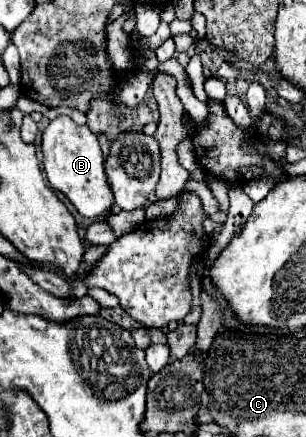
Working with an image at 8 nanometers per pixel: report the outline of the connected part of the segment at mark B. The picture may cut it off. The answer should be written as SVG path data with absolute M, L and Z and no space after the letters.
M58 115L50 121L42 135L42 153L44 171L50 181L50 187L64 193L82 217L94 219L112 207L114 197L110 193L110 187L106 185L100 143L98 137L86 125L76 125L68 115Z

